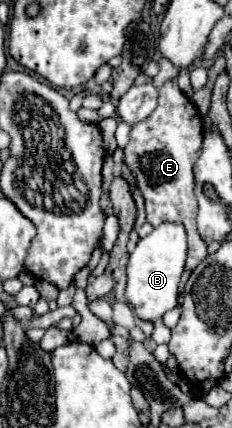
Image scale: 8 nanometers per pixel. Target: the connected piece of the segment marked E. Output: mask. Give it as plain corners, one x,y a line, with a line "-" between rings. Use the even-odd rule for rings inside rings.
167,81
159,89
159,105
157,109
139,125
131,129
131,141
125,147
125,163
137,177
137,187
145,197
147,221
151,225
159,225
165,221
183,223
187,229
189,251
185,269
195,269
207,257
207,243
201,239
195,215
195,195
193,195
193,165
195,153
199,153
199,141
203,139
203,121
197,113
195,105
187,95
181,93
175,81

